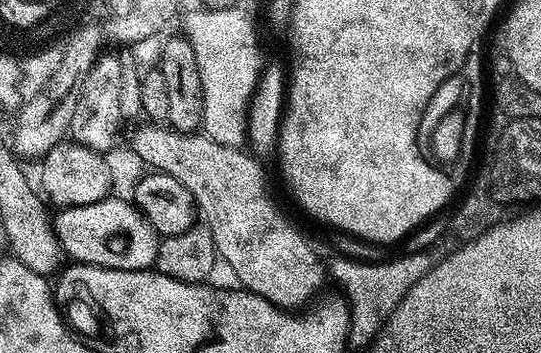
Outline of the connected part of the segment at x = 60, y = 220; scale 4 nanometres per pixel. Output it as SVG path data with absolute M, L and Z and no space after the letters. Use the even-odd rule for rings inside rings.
M113 199L91 202L91 206L63 208L52 217L53 229L61 243L62 253L70 261L94 264L100 268L136 272L152 269L157 263L159 237L156 230L151 226L151 222L147 222L136 204L128 199Z

